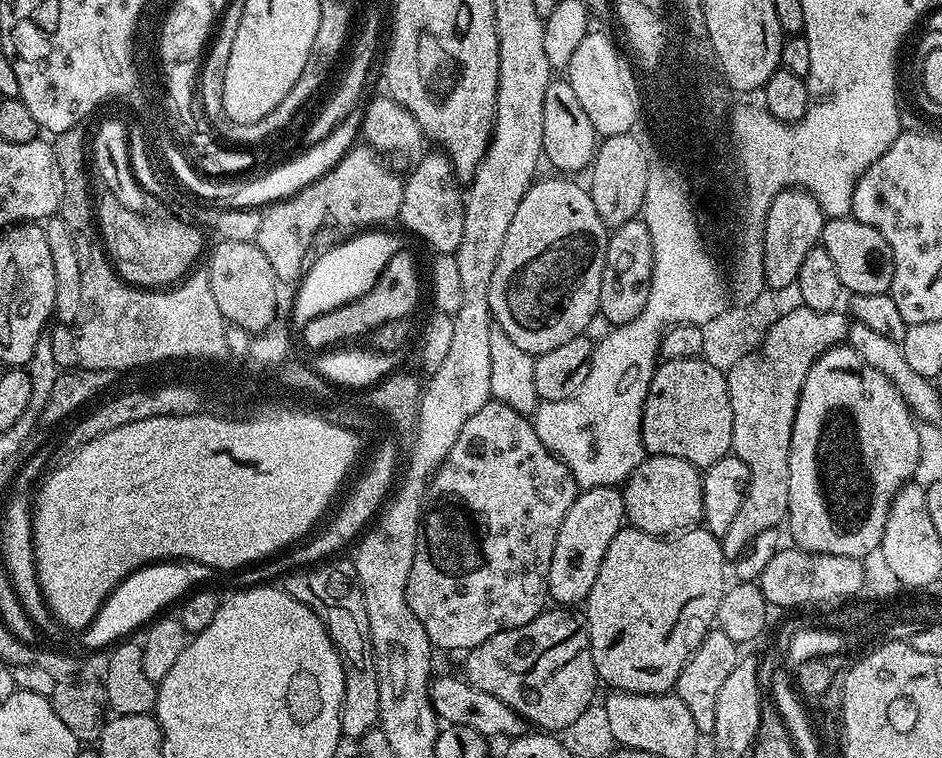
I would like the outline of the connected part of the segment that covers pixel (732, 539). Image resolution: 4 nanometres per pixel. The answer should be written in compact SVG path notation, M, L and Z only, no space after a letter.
M792 306L788 313L770 325L758 350L744 356L735 366L726 372L730 406L734 414L734 434L732 435L732 452L746 462L750 470L750 486L742 502L742 510L734 517L730 530L721 539L725 561L735 561L762 530L779 529L785 523L790 502L790 438L796 417L796 407L800 401L800 391L806 382L806 374L818 357L830 348L837 347L847 337L849 317L843 311L815 312L803 306Z

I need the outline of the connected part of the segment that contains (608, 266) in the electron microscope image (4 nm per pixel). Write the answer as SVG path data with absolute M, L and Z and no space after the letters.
M637 218L611 229L602 270L599 310L599 315L605 316L609 325L634 322L634 318L642 314L646 298L650 294L653 266L654 250L650 242L650 230L646 230L644 219Z

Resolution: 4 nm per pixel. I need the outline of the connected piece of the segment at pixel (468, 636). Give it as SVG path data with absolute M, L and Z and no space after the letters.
M489 399L488 403L482 406L482 410L466 418L466 426L462 426L462 434L458 434L458 442L450 446L450 454L442 461L436 475L429 483L424 502L424 517L420 519L420 537L416 543L414 566L410 570L410 578L406 586L406 602L410 610L414 610L414 618L422 622L422 630L426 630L433 649L445 648L448 652L463 653L486 642L486 638L494 638L494 634L502 630L526 626L526 622L538 618L541 612L545 611L550 600L548 571L550 558L554 554L554 538L558 534L558 526L562 526L562 518L566 518L566 510L570 510L577 495L578 485L572 476L572 471L544 445L542 438L538 438L531 419L525 413L506 406L501 400Z

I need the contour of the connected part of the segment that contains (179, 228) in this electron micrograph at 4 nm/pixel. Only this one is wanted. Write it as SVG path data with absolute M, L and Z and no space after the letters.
M104 194L94 208L98 235L104 239L103 251L118 275L133 288L163 290L183 281L197 267L204 236L194 225L187 224L187 219L147 220L144 215L143 211L135 212L122 206L111 194Z

